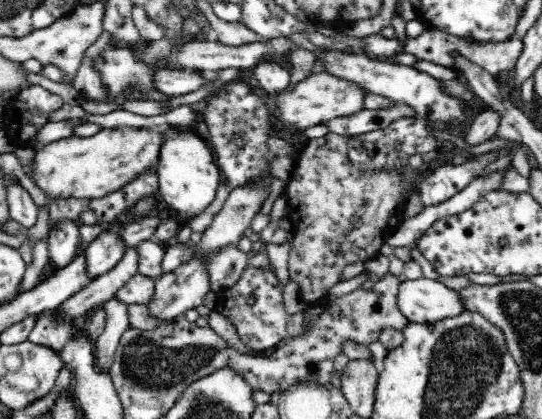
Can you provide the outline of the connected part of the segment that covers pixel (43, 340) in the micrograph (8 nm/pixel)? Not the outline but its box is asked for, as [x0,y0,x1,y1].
[28,310,78,351]

